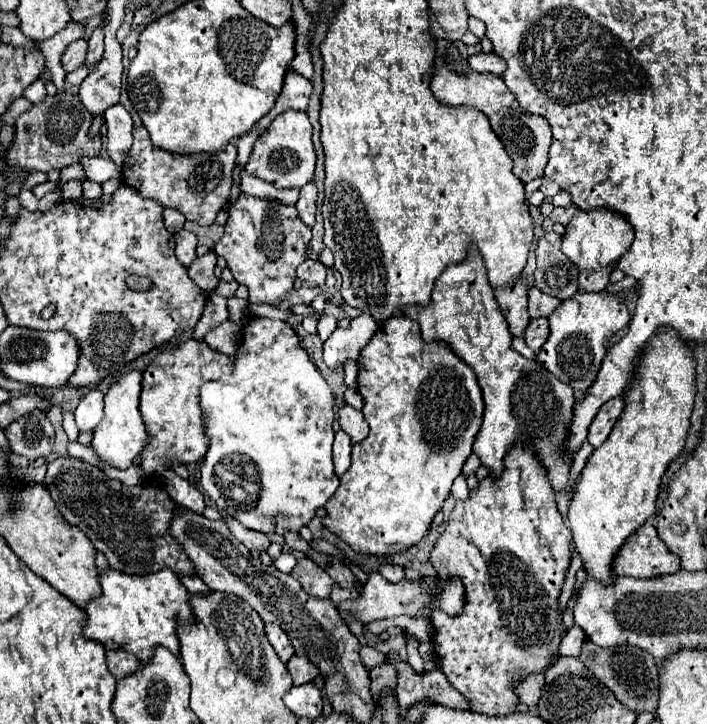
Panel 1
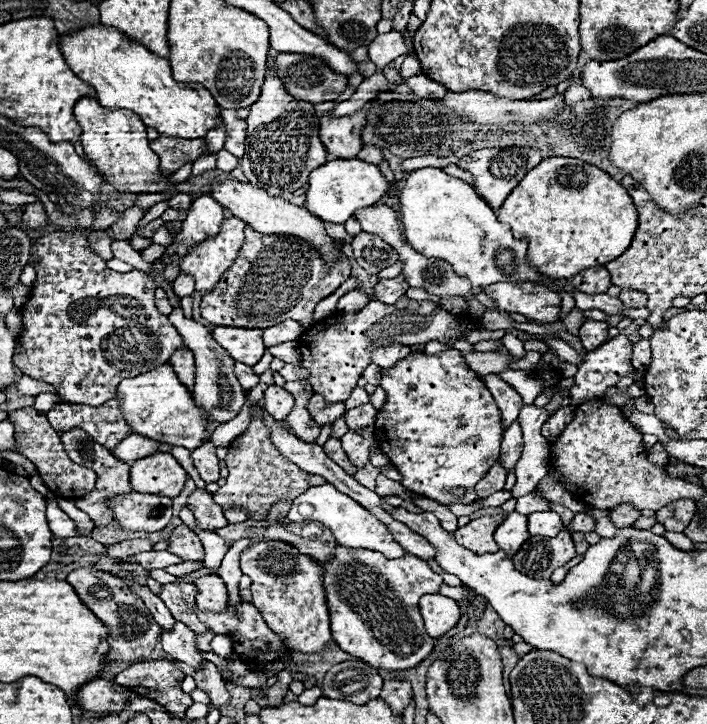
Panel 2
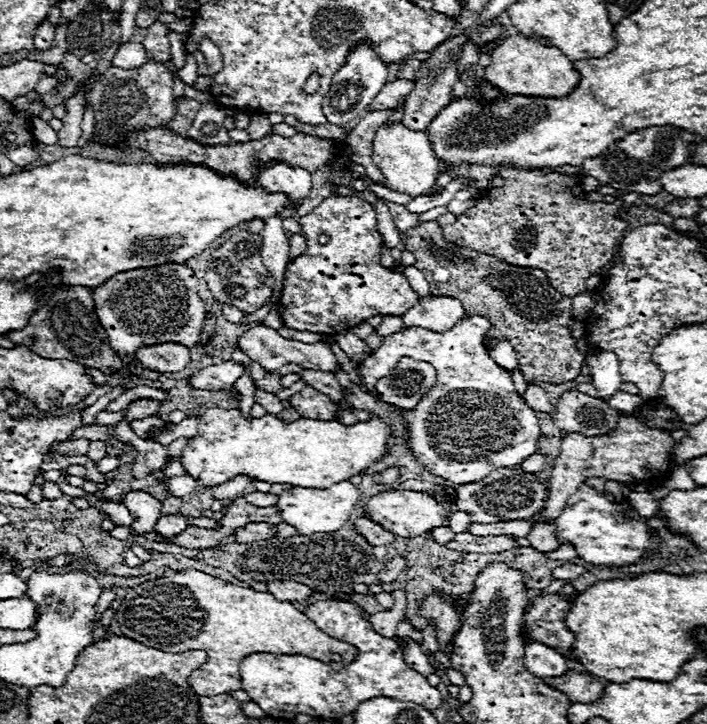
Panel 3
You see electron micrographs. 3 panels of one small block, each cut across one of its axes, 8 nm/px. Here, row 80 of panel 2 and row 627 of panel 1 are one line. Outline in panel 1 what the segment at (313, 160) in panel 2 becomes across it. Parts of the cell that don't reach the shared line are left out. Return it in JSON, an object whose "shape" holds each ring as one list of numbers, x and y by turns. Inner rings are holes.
{"shape":[[272,622,272,624,266,624,264,630,266,630,266,636,268,636,272,648,274,648,276,654,280,656,280,660,282,660,282,662,288,662,288,660,292,658,292,654,294,654,294,648,292,648,292,642,290,642,290,638,286,636,286,632,284,632,278,624,274,624,274,622]]}

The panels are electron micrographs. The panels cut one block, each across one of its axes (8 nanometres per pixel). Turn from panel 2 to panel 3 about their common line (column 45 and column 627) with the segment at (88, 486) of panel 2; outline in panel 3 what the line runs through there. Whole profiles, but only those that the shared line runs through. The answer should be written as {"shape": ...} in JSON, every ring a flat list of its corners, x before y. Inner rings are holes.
{"shape":[[618,416,618,428,606,436,580,436,580,434,566,434,560,442,560,454,556,458,552,478,550,478,550,498,546,502,546,510,542,512,538,522,546,522,548,518,556,518,566,504,566,500,578,490,578,486,590,478,598,476,604,480,616,482,656,482,668,476,670,458,668,452,674,446,674,440,668,432,658,428,650,428,638,416]]}

